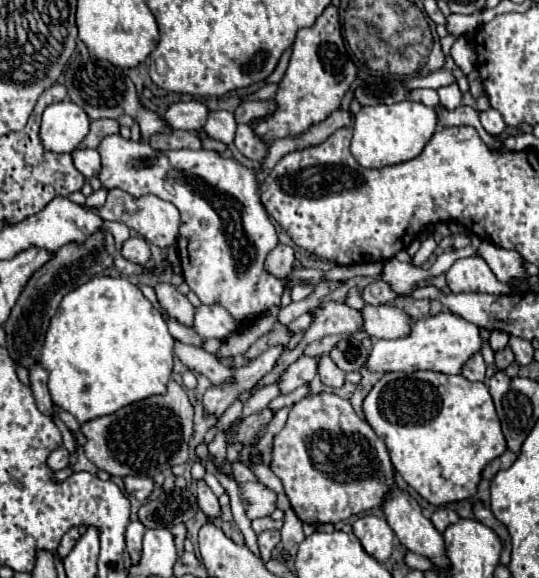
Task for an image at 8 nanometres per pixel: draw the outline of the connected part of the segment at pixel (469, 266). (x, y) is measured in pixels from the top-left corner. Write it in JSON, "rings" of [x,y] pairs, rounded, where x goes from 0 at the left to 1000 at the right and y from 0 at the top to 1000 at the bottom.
{"rings":[[[861,445],[842,452],[827,472],[827,486],[839,507],[913,507],[942,510],[950,500],[928,490],[894,445]]]}

